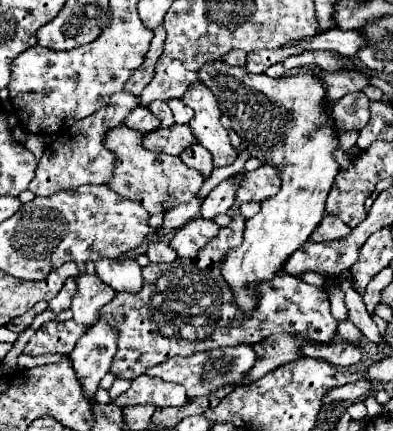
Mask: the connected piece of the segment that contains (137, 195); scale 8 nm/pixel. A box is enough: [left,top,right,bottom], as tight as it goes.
[106,127,204,215]

